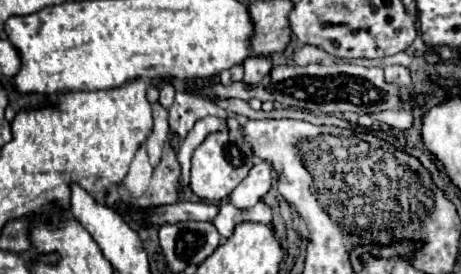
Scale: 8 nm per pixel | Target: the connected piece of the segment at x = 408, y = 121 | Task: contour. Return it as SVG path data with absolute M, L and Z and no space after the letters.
M380 112L374 114L374 118L398 130L410 130L414 124L414 116L410 112Z

